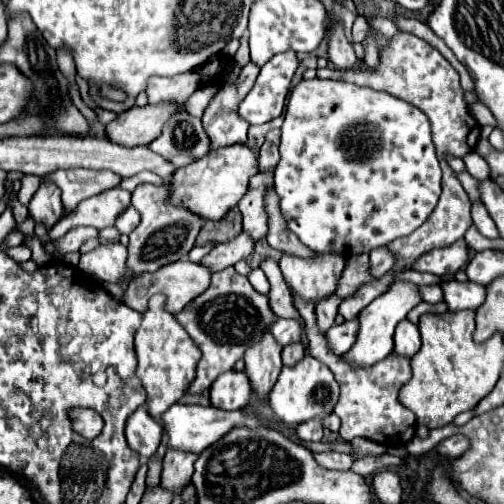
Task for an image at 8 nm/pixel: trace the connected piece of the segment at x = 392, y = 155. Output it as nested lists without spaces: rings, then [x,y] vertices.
[[[313,78],[313,80],[301,80],[289,94],[289,102],[287,102],[287,112],[285,112],[285,122],[281,126],[281,160],[275,168],[275,192],[279,196],[279,206],[281,206],[281,214],[287,222],[289,232],[293,232],[307,248],[325,254],[325,252],[333,252],[333,254],[341,254],[345,258],[355,256],[355,254],[363,254],[363,252],[371,252],[373,248],[385,246],[389,242],[393,242],[395,238],[407,236],[411,234],[417,226],[421,226],[429,214],[433,212],[433,208],[437,206],[439,194],[441,194],[441,166],[435,154],[435,144],[431,138],[431,126],[427,122],[427,116],[411,106],[409,102],[403,102],[401,98],[389,96],[387,92],[375,92],[371,88],[361,88],[343,80],[321,80],[321,78]]]

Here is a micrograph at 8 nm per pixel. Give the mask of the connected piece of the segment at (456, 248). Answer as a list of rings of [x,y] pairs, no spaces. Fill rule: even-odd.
[[[459,240],[451,246],[435,248],[419,256],[419,260],[415,260],[413,264],[413,270],[431,272],[435,276],[453,276],[461,266],[465,266],[467,258],[469,258],[469,248],[465,240]]]

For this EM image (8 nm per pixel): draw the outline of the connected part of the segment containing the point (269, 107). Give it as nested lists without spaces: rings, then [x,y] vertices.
[[[295,52],[275,54],[263,68],[251,92],[239,104],[239,116],[249,124],[265,124],[281,116],[291,78],[299,62]]]

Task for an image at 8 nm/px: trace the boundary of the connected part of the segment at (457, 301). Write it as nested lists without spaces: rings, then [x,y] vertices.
[[[445,280],[441,282],[441,290],[449,310],[477,310],[485,300],[485,286],[479,286],[475,282]]]

